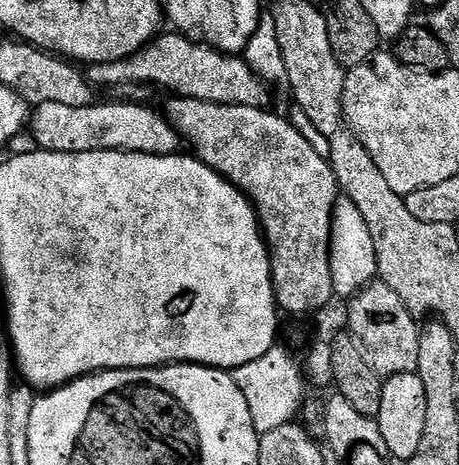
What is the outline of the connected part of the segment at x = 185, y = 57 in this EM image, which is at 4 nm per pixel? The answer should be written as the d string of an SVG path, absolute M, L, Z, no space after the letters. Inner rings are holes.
M178 32L160 33L149 46L143 46L133 56L116 62L90 64L85 73L91 85L102 86L146 86L171 90L172 95L193 100L205 100L209 104L225 104L241 108L268 109L272 104L268 83L256 74L246 57L223 54L201 42L193 42Z

